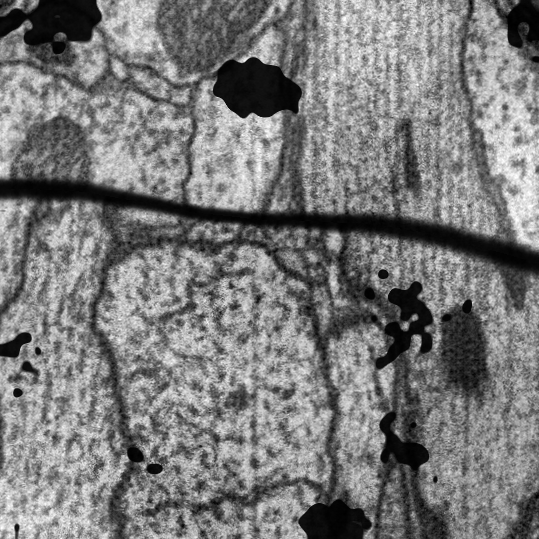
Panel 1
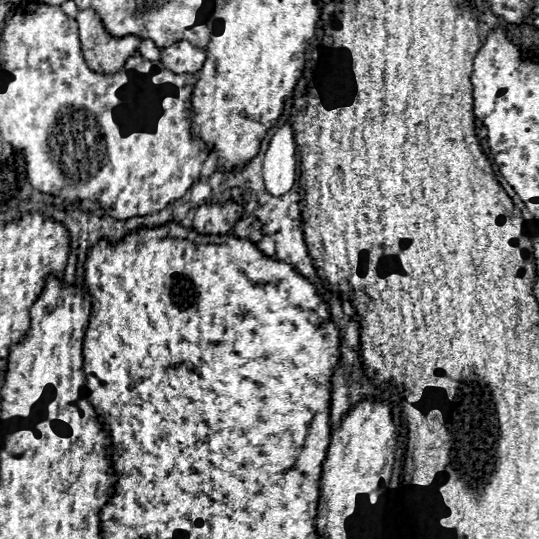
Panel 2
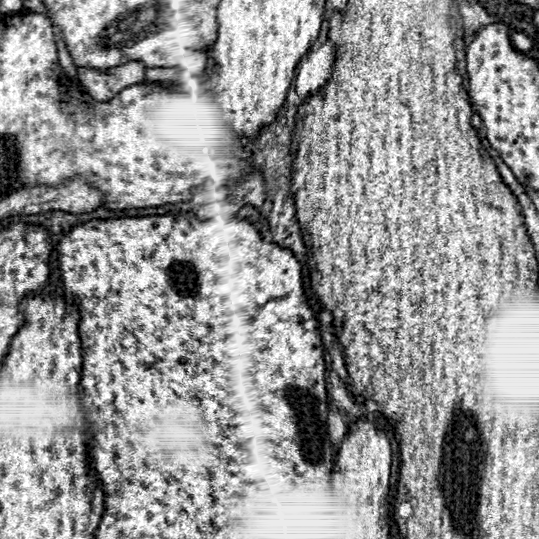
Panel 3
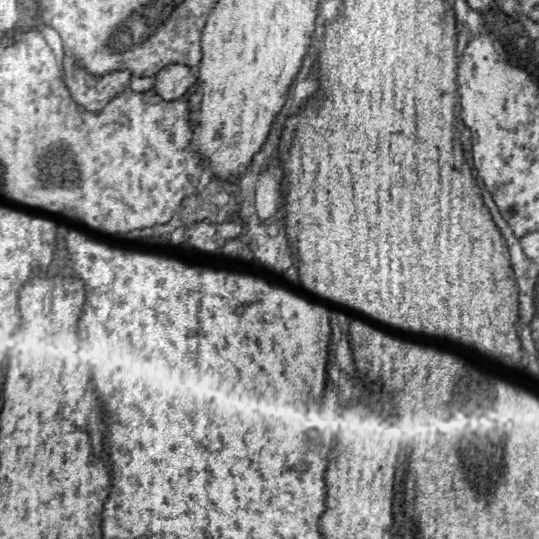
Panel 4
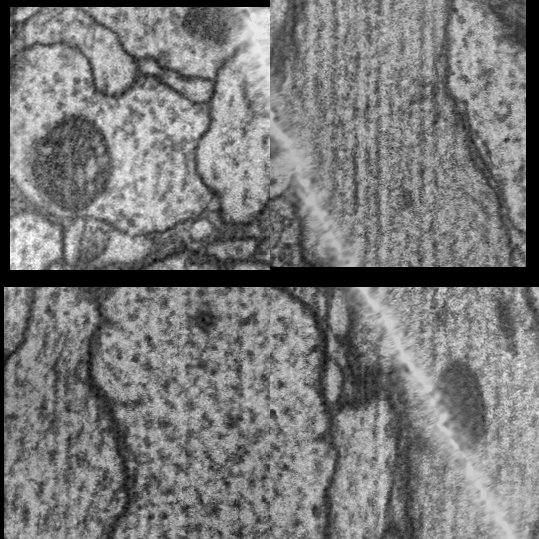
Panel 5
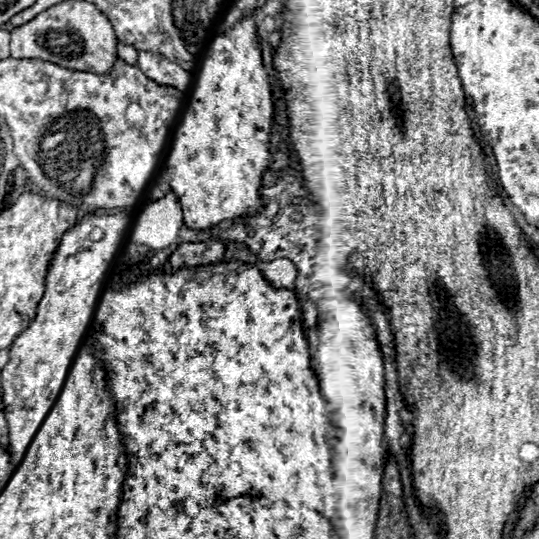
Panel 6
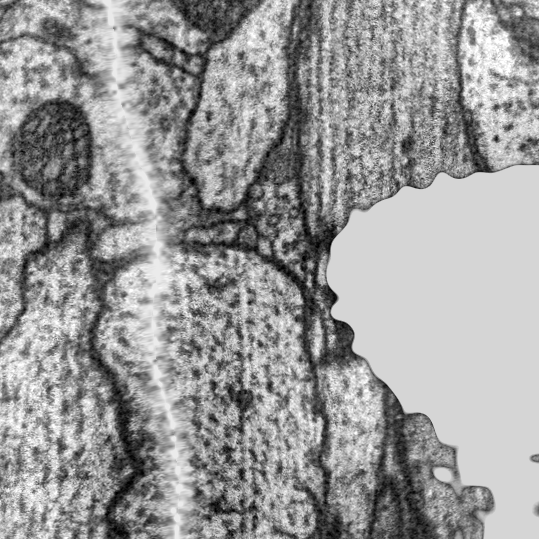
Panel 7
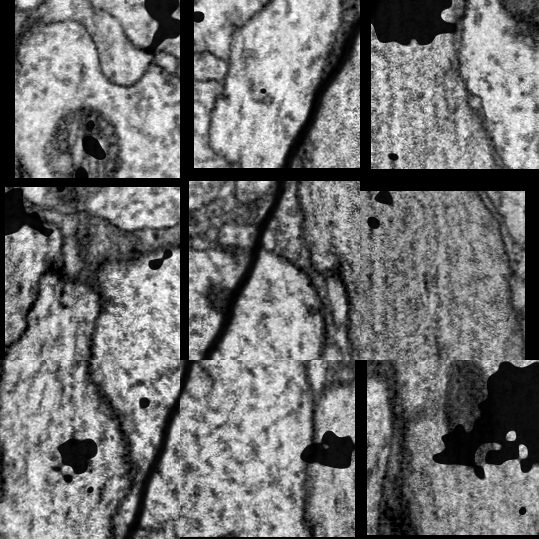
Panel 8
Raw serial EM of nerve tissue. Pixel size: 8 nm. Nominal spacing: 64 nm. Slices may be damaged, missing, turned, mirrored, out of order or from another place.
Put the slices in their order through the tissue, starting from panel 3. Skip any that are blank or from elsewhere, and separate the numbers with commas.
3, 4, 2, 8, 5, 7, 1, 6

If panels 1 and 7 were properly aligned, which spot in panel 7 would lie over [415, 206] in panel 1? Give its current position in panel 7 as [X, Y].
[409, 171]

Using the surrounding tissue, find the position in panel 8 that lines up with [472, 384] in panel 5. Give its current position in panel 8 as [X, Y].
[478, 367]

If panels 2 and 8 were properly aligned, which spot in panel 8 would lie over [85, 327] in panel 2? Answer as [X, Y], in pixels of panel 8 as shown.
[91, 333]

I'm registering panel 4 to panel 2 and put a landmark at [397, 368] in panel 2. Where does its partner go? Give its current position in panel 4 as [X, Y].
[388, 350]

